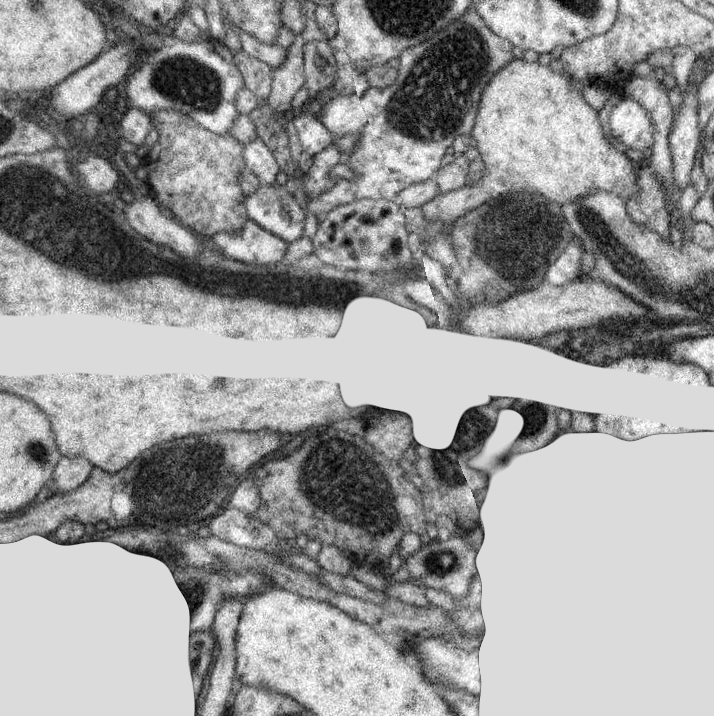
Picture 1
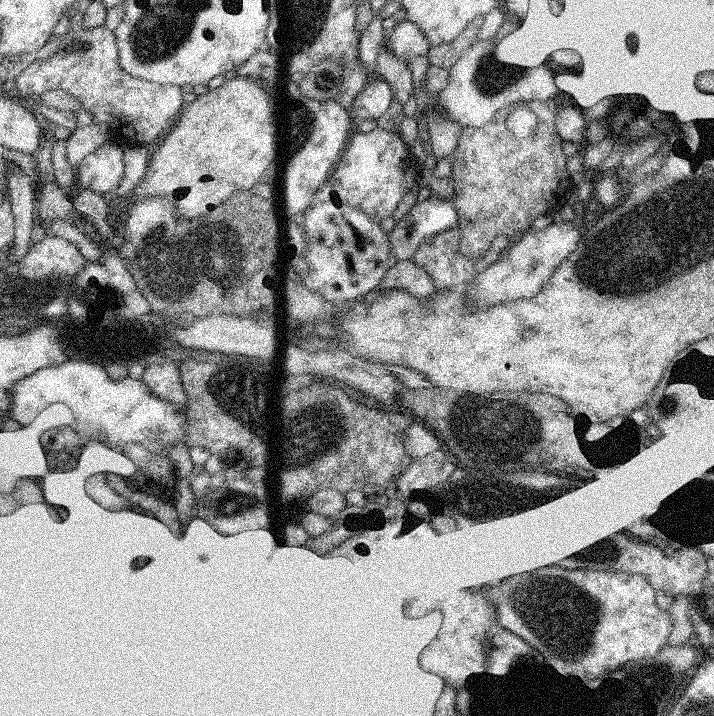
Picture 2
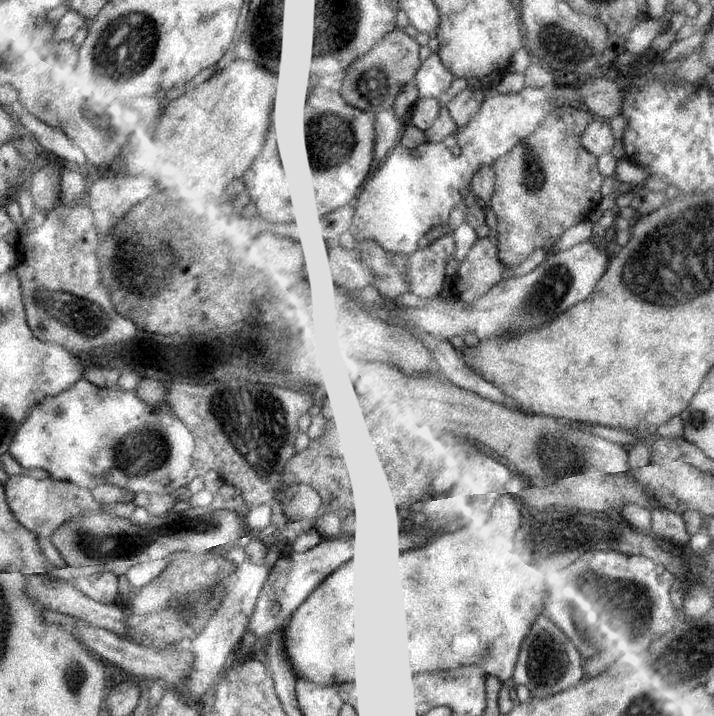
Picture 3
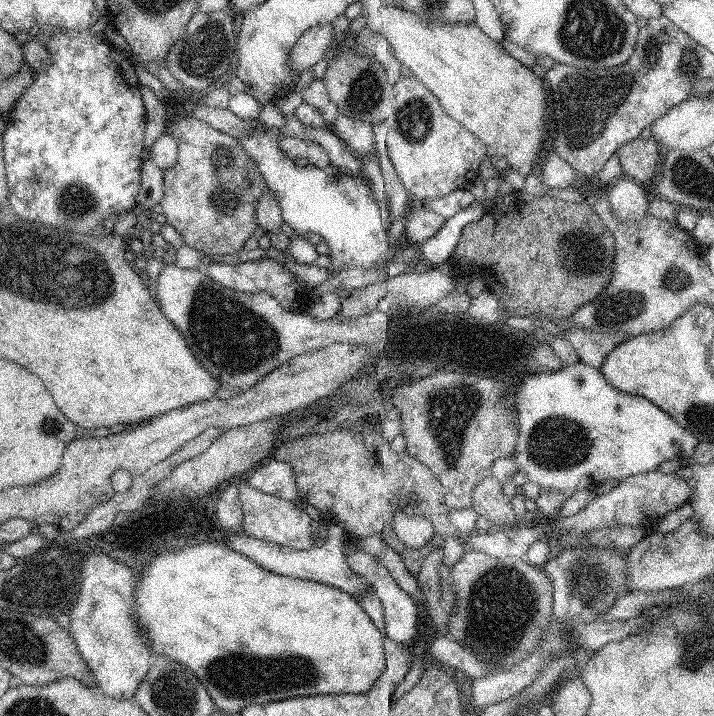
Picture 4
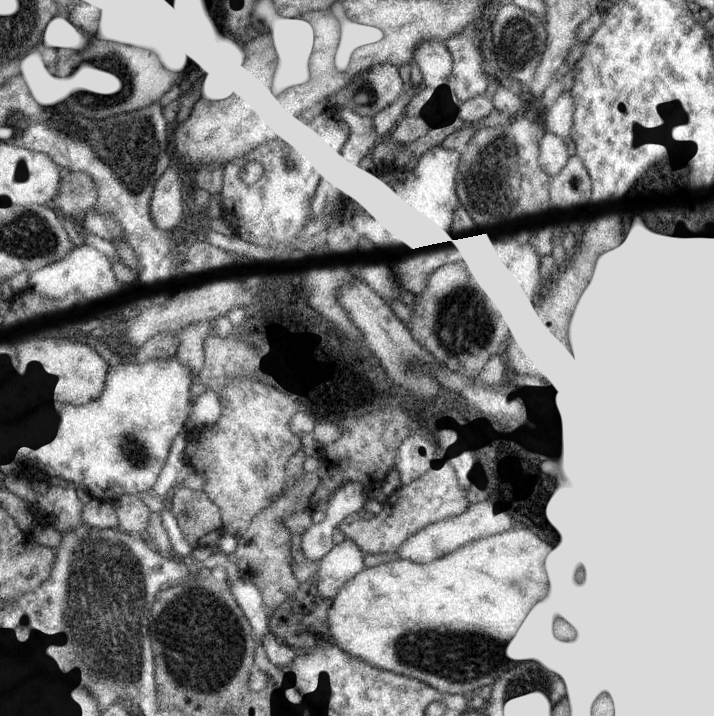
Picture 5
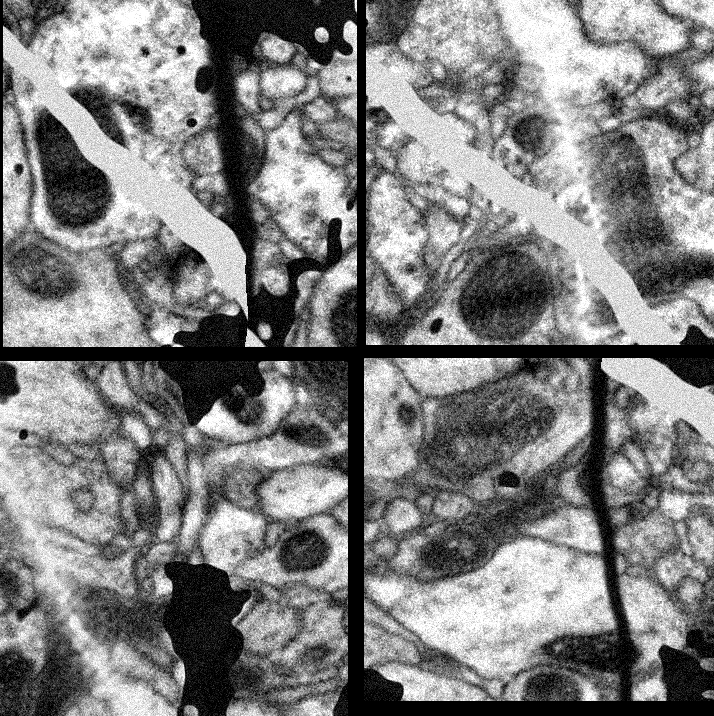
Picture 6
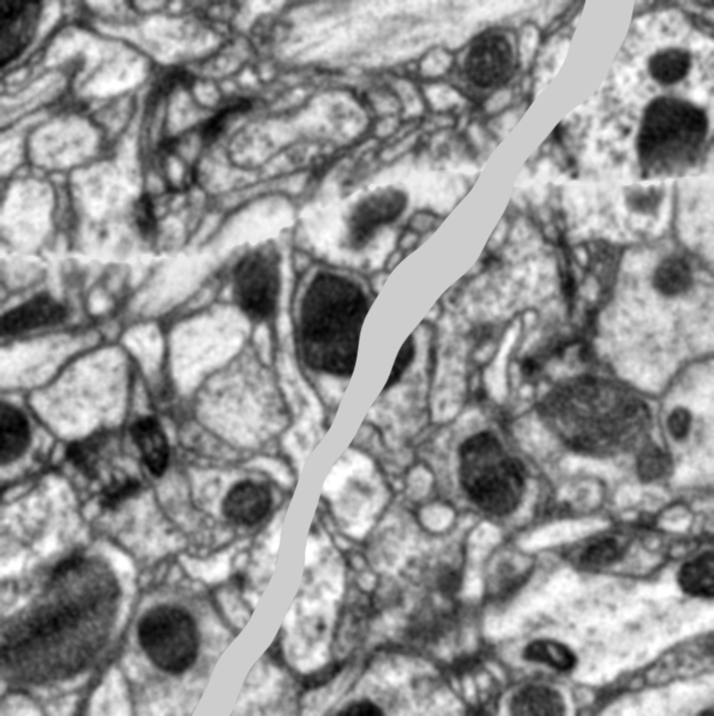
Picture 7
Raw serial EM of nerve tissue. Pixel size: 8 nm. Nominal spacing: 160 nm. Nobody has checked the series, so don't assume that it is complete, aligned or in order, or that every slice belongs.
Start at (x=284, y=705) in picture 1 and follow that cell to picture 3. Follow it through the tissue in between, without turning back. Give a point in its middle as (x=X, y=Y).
(x=465, y=690)

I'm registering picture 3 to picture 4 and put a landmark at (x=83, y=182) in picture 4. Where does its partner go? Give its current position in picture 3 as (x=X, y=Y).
(x=666, y=170)

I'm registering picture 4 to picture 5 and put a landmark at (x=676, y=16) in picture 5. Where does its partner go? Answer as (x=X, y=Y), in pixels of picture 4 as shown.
(x=55, y=34)

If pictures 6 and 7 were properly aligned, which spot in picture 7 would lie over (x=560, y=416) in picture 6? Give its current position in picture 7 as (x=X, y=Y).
(x=534, y=421)

